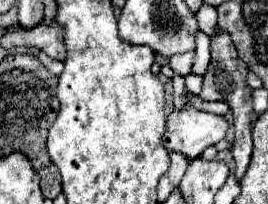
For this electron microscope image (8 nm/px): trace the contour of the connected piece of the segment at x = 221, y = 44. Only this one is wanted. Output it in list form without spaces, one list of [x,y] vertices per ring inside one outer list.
[[[216,26],[216,32],[210,36],[210,54],[212,54],[212,62],[210,62],[206,74],[202,76],[202,92],[198,96],[204,102],[222,100],[232,108],[234,142],[232,142],[230,152],[234,158],[234,176],[236,176],[236,180],[240,180],[248,168],[248,160],[252,154],[252,104],[250,104],[252,88],[248,88],[248,84],[246,84],[248,68],[242,60],[238,60],[238,54],[230,40],[230,34],[222,32],[220,26]]]

